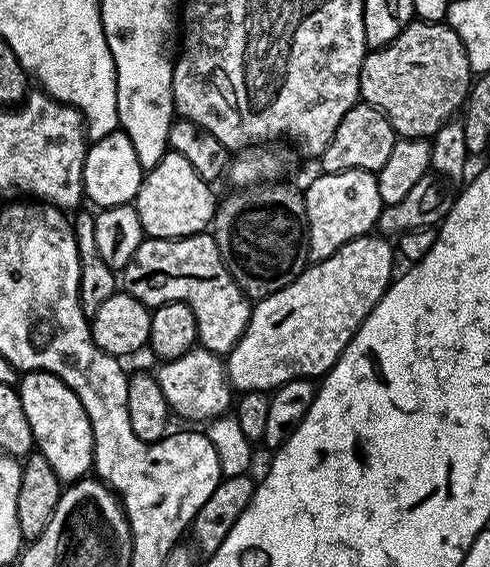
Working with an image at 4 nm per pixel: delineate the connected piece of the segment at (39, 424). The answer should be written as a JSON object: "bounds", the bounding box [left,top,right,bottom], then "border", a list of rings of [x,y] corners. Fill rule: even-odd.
{"bounds":[18,369,94,485],"border":[[[33,369],[19,376],[18,390],[22,413],[26,413],[26,421],[30,421],[35,450],[46,457],[46,461],[50,461],[50,469],[58,473],[61,484],[71,485],[85,478],[93,470],[94,437],[90,429],[90,417],[82,401],[78,401],[74,389],[70,389],[70,385],[49,371]]]}

